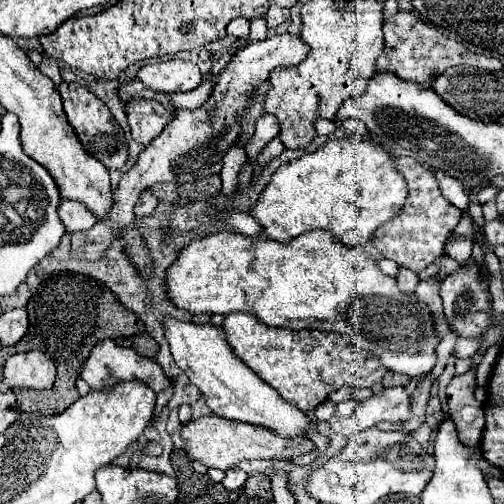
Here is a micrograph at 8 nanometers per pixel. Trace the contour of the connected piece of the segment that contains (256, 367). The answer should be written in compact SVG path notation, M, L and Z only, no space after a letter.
M230 313L224 319L228 343L234 353L268 385L272 385L286 401L294 403L304 413L314 411L328 399L332 391L342 385L370 387L378 383L388 371L380 359L370 357L354 347L348 337L322 331L292 331L270 327L250 313Z

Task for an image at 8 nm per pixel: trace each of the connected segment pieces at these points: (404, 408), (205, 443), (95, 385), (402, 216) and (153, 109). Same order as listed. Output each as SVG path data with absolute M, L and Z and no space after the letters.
M386 387L382 393L362 401L354 411L354 419L358 427L370 429L378 421L392 421L392 423L406 421L408 411L410 411L410 397L406 395L404 387Z
M204 415L204 417L188 421L182 427L180 435L184 441L184 453L190 461L200 461L206 467L214 467L214 469L222 469L222 471L230 469L232 465L238 465L240 461L248 461L248 459L292 461L304 453L310 453L316 449L316 445L308 437L284 439L284 437L274 435L272 431L268 433L268 429L264 429L264 427L222 419L218 415Z
M112 339L108 341L100 341L100 345L96 345L92 349L92 353L88 355L88 359L84 361L82 365L82 373L80 377L90 385L90 389L108 389L120 381L132 381L132 379L142 379L146 381L158 395L158 401L156 401L156 413L162 411L162 407L170 401L174 389L164 373L164 369L156 363L156 361L150 361L150 359L144 359L144 357L138 357L136 351L132 349L126 349L126 347L120 347L116 345Z
M396 157L396 167L400 173L404 173L410 193L402 211L392 221L376 229L372 243L386 259L392 259L398 265L404 265L418 273L442 255L442 245L452 229L458 225L462 213L442 197L436 177L428 169L412 161L412 157Z
M132 99L126 105L126 115L132 139L140 145L148 145L172 121L174 111L154 99Z

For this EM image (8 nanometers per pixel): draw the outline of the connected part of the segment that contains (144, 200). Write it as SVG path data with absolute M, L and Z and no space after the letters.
M152 191L142 193L138 203L136 203L136 207L134 207L134 215L136 217L150 217L154 213L156 205L158 205L158 199L152 195Z

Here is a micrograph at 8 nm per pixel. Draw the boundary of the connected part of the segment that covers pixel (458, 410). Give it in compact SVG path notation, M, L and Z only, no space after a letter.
M470 369L464 375L456 375L446 387L446 399L450 407L450 417L456 423L458 439L462 445L476 449L480 445L484 429L482 403L474 399L474 379L476 371Z

